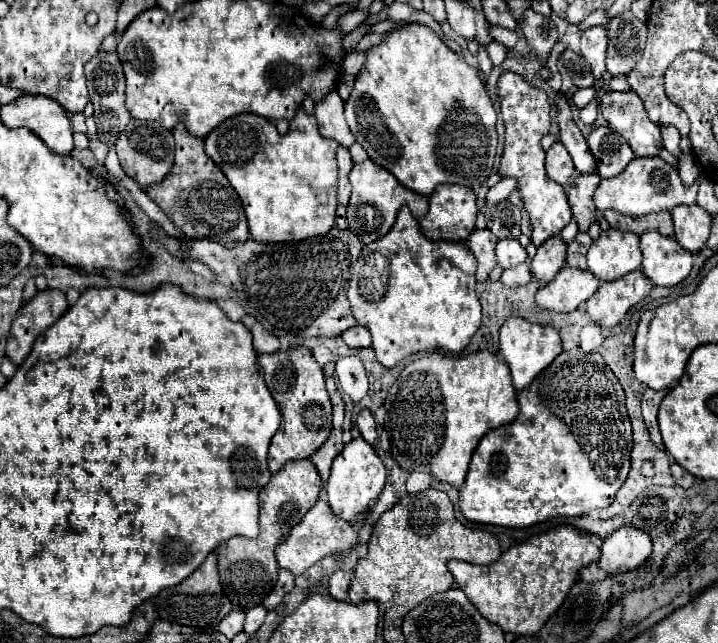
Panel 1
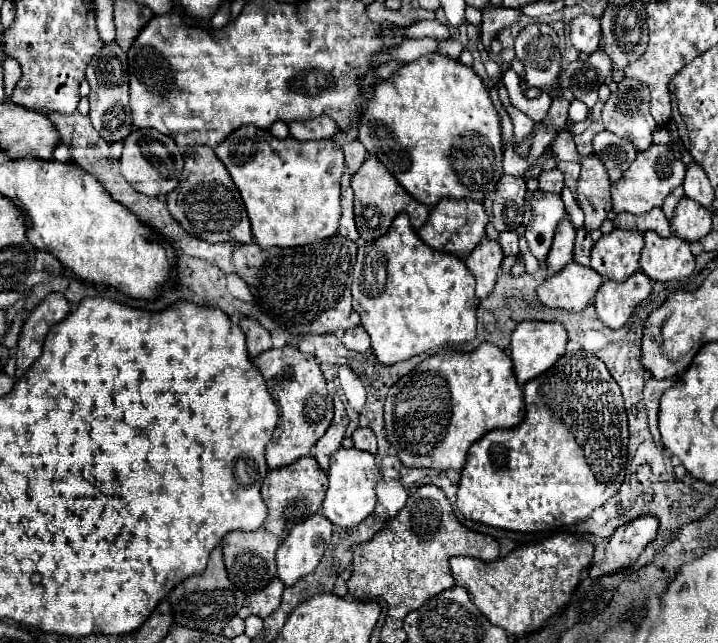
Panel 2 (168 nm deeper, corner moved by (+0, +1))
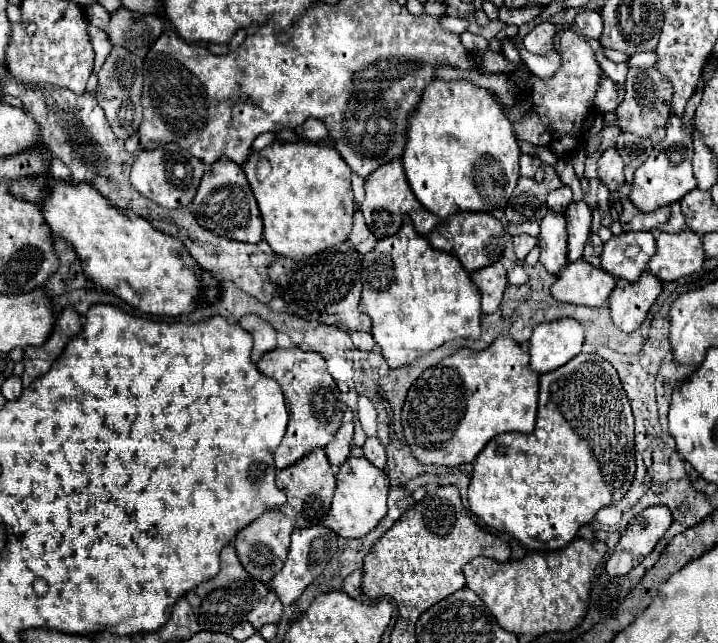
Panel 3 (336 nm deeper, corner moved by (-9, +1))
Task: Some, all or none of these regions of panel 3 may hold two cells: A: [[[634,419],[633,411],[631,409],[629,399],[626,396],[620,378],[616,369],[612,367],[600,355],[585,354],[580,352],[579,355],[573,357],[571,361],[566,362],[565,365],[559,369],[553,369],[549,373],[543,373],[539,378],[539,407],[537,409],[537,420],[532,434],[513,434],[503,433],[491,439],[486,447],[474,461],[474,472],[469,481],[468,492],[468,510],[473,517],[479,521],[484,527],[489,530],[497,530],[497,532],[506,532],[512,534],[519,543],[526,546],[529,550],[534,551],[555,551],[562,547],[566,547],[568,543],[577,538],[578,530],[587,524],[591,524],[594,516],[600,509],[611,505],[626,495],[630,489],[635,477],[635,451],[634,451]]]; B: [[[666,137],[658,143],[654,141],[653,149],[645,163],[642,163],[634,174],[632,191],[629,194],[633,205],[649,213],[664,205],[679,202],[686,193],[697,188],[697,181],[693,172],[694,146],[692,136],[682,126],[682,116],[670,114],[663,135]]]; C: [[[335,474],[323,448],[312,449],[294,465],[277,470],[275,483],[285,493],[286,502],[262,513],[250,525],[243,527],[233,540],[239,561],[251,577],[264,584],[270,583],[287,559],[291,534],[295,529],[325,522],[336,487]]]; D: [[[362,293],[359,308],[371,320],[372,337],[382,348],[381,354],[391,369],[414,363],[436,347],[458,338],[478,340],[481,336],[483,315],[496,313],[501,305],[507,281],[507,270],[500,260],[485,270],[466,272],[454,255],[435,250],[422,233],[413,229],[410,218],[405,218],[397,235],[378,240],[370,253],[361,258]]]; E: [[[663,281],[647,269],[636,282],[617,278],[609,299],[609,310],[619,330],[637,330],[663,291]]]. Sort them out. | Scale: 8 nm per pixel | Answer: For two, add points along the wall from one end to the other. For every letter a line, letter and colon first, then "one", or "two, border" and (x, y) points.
A: one
B: one
C: one
D: two, border (471, 274), (469, 278), (480, 296), (480, 309), (483, 314)
E: one

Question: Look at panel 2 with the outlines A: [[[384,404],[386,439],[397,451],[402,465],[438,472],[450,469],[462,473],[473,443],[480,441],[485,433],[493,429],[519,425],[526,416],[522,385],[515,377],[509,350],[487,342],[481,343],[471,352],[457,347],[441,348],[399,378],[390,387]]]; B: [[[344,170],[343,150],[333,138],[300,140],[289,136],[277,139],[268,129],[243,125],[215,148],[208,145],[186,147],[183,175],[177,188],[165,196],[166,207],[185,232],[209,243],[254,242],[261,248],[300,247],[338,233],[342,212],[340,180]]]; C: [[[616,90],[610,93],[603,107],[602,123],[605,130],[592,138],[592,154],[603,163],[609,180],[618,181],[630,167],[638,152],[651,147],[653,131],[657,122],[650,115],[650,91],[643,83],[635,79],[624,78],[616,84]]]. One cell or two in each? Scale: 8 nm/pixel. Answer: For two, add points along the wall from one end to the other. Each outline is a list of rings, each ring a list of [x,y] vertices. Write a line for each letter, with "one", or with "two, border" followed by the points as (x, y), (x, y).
A: one
B: two, border (214, 148), (216, 157), (240, 194), (253, 241)
C: two, border (605, 130), (608, 129), (618, 136), (625, 138), (638, 151)

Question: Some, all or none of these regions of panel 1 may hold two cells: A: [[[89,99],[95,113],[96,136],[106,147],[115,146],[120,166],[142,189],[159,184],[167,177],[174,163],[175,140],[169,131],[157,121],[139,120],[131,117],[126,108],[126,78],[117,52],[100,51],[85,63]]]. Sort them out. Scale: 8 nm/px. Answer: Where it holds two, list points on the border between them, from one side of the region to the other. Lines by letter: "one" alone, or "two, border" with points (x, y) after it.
A: two, border (132, 119), (116, 138), (114, 144)

